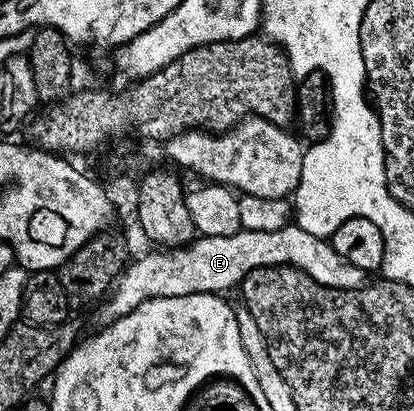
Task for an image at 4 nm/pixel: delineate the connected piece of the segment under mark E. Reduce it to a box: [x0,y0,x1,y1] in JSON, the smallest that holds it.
[100,224,369,323]

